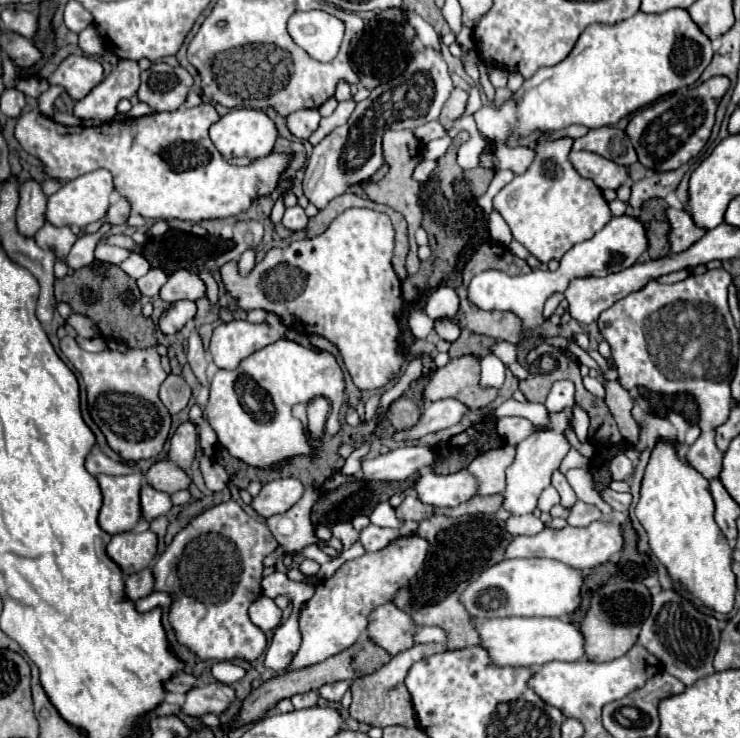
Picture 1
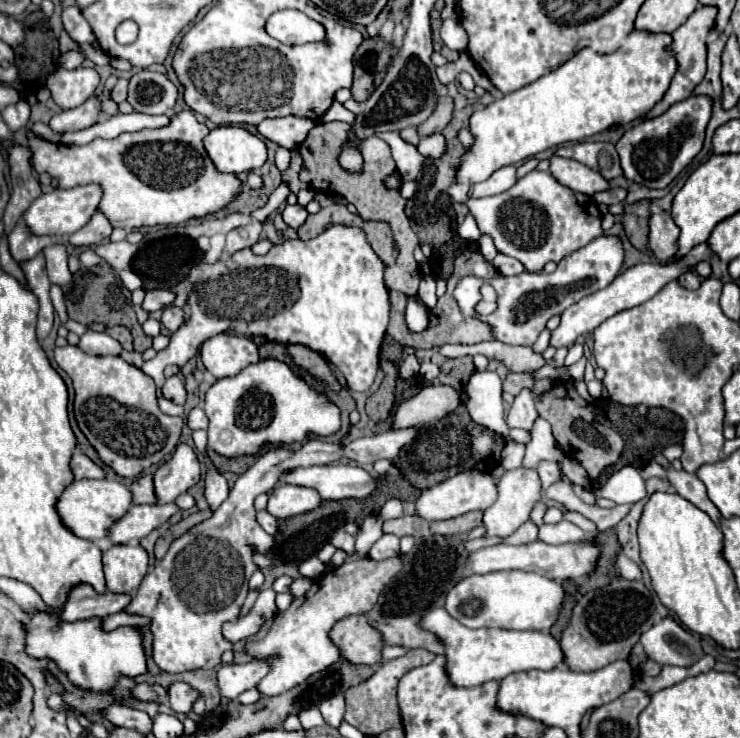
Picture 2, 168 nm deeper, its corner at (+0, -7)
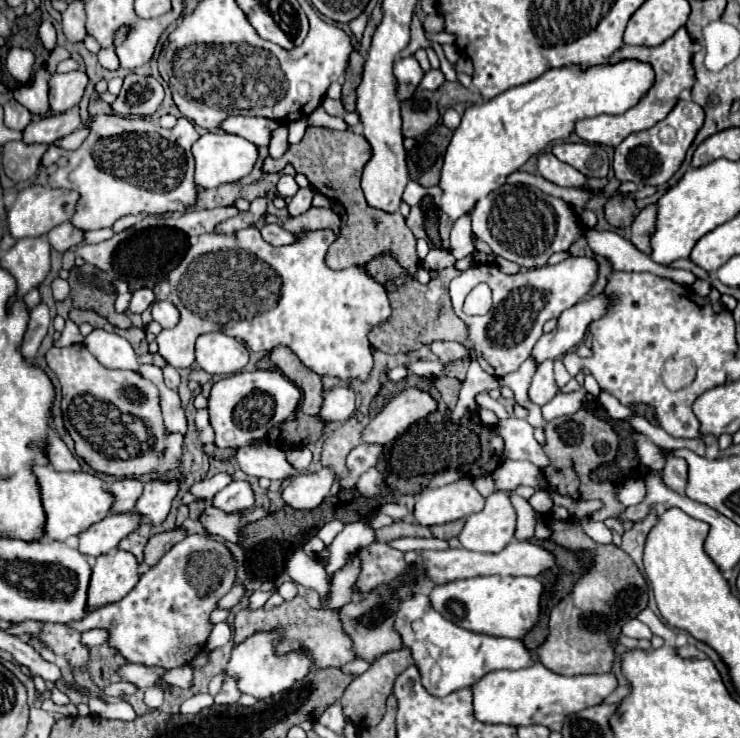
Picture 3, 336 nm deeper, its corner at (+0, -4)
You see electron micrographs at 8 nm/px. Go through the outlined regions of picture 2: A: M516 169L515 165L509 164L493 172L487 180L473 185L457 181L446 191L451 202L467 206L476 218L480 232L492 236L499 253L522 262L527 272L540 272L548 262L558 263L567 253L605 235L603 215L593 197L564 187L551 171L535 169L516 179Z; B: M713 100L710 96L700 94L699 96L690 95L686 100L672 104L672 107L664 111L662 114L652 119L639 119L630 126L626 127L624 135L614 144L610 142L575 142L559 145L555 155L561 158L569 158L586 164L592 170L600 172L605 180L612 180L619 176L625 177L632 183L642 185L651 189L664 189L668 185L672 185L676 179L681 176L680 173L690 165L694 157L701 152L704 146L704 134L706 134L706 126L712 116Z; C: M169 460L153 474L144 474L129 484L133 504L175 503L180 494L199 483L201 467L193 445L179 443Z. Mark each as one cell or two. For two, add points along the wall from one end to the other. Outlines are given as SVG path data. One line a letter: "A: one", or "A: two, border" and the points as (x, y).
A: two, border (517, 179), (510, 187), (499, 193), (477, 198), (469, 194), (471, 185)
B: two, border (615, 146), (619, 160), (623, 174)
C: two, border (153, 475), (152, 483), (157, 502)

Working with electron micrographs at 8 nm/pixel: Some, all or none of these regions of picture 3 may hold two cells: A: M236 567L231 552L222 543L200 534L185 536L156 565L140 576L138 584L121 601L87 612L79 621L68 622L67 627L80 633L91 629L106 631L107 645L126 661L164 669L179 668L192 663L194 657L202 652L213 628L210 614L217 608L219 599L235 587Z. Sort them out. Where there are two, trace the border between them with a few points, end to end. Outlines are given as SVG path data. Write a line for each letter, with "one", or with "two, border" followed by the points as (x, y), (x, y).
A: one

